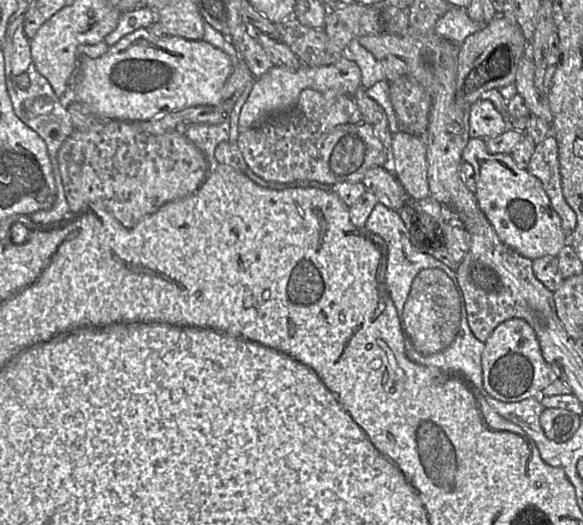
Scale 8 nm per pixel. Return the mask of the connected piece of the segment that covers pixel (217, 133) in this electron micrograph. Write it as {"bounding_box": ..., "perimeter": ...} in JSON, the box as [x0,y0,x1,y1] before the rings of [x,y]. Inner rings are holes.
{"bounding_box":[185,122,230,170],"perimeter":[[[230,122],[219,124],[192,124],[185,129],[185,135],[205,155],[210,170],[217,163],[214,159],[218,145],[229,139]]]}

